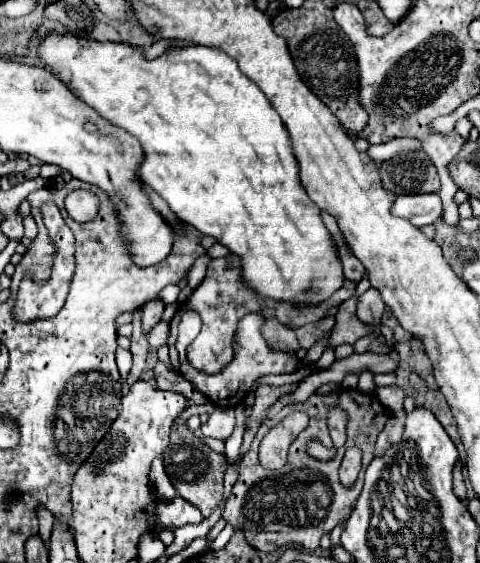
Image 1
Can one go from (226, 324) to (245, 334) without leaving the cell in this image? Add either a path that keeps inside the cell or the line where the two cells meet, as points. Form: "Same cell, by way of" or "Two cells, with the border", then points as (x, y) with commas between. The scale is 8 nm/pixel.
Two cells, with the border (188, 361), (194, 369), (205, 371), (209, 374), (219, 373), (233, 359), (233, 342), (238, 323), (250, 313), (260, 314), (265, 317), (265, 320)

